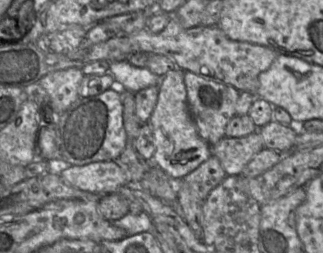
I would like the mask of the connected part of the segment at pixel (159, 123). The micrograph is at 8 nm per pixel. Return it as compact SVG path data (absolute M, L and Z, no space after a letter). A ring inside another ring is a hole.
M176 68L161 77L157 103L148 122L155 143L155 153L149 162L159 166L173 180L181 180L212 155L211 145L199 135L191 116L183 70Z

